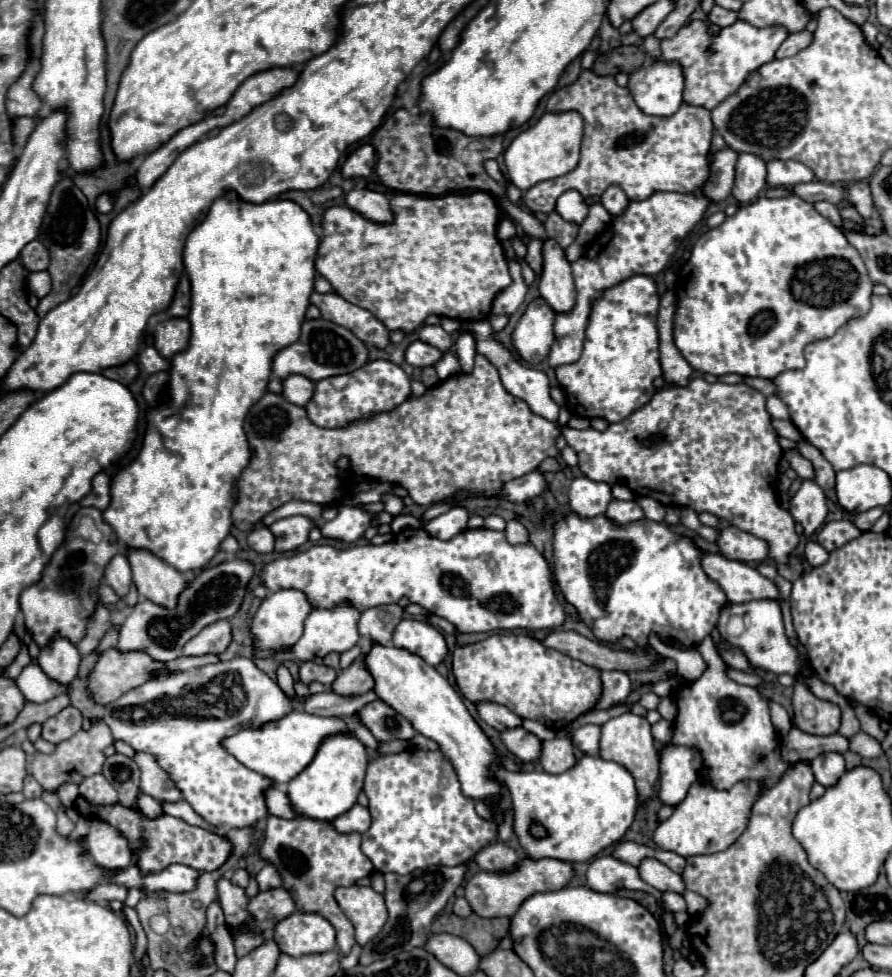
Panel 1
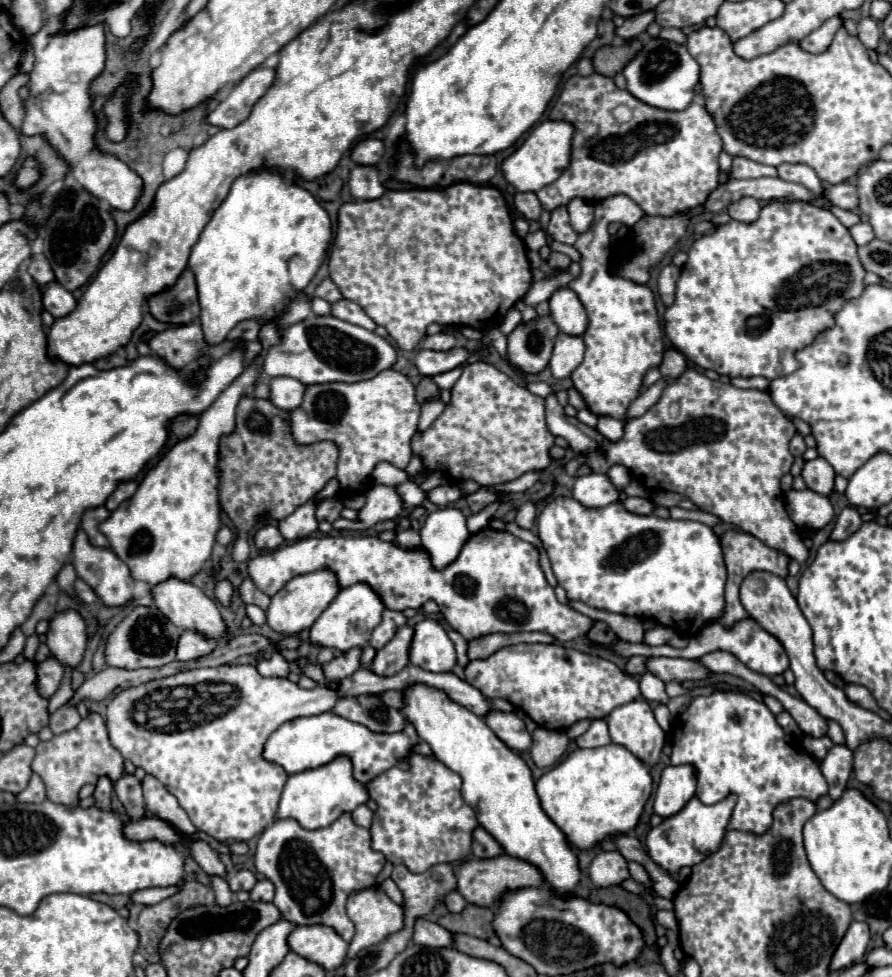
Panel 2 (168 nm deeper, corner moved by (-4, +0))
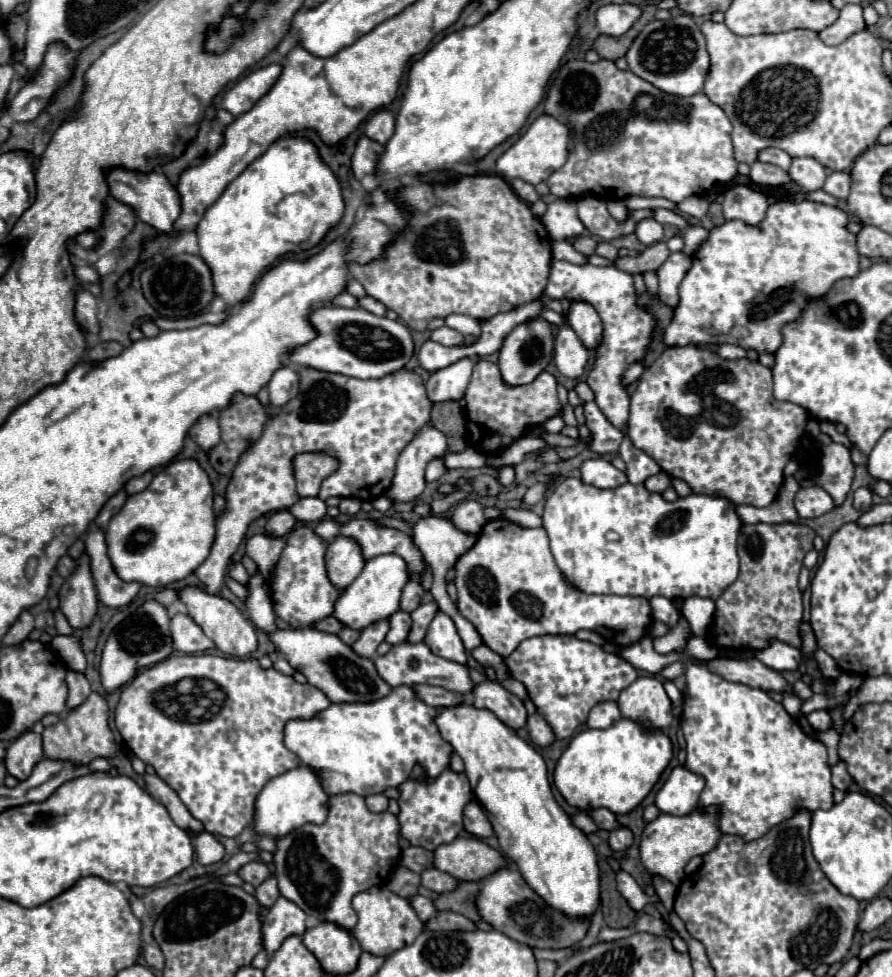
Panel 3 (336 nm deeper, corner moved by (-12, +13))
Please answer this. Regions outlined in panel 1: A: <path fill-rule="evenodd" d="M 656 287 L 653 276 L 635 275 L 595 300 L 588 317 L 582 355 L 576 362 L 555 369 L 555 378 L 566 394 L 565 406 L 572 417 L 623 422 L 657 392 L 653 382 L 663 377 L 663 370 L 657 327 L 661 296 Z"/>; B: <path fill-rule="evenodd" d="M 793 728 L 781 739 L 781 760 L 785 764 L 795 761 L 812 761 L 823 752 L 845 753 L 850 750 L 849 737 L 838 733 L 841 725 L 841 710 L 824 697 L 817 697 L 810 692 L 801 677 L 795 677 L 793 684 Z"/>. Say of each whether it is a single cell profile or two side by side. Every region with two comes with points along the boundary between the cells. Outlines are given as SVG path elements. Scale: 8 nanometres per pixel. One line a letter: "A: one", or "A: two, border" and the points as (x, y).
A: one
B: two, border (793, 725), (802, 731), (815, 735), (837, 733)

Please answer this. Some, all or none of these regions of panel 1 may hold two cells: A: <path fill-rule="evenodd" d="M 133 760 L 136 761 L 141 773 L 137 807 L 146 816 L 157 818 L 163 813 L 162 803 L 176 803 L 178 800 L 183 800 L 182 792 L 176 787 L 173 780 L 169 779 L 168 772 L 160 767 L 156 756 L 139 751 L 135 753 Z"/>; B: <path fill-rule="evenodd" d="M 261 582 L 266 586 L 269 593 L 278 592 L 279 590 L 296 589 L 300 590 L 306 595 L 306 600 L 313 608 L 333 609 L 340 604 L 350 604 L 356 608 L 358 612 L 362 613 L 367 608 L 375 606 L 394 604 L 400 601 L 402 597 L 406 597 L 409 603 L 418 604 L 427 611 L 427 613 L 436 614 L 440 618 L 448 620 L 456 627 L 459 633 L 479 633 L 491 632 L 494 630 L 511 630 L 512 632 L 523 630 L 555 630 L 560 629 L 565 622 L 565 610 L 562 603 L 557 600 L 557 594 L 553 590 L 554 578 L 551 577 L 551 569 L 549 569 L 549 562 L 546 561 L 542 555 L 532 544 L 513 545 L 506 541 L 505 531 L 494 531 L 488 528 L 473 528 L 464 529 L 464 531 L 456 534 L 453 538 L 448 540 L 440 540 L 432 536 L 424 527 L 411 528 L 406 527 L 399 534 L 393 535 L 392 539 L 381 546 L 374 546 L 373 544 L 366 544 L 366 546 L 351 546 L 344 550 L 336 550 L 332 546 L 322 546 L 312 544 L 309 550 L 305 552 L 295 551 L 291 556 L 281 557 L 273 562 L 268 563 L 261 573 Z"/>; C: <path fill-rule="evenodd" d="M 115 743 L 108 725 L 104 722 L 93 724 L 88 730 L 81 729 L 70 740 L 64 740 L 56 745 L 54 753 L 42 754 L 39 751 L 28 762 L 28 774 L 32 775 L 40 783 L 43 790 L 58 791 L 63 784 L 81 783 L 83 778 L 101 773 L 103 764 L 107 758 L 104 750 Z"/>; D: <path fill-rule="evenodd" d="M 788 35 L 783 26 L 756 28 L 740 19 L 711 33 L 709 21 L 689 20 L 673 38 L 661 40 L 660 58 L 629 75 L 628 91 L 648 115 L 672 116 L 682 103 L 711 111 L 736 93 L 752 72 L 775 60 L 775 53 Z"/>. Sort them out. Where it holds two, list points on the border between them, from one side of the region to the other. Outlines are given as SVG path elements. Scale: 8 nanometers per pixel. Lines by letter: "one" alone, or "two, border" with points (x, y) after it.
A: two, border (140, 791), (148, 793), (161, 803)
B: one
C: one
D: two, border (661, 58), (673, 60), (682, 70), (684, 83), (682, 91), (683, 102)

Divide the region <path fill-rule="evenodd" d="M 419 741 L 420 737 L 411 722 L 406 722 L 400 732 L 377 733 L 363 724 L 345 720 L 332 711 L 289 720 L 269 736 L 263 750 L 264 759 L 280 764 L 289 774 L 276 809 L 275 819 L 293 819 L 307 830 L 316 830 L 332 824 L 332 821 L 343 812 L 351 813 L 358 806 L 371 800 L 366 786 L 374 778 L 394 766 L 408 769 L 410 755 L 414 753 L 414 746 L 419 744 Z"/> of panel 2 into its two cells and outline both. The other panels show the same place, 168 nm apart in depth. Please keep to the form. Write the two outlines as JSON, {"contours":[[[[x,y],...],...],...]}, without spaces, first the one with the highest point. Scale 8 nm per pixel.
{"contours":[[[[328,711],[316,716],[295,718],[282,724],[269,736],[263,755],[264,759],[284,767],[289,775],[320,768],[335,758],[346,757],[352,764],[352,777],[366,787],[370,781],[394,766],[408,769],[410,755],[414,753],[414,746],[419,741],[420,737],[411,722],[406,722],[400,732],[377,733],[363,724],[345,720]]],[[[339,757],[320,768],[288,775],[284,785],[275,819],[293,819],[302,828],[316,830],[324,828],[336,820],[343,812],[352,812],[366,804],[370,795],[365,786],[352,777],[352,764],[346,757]]]]}

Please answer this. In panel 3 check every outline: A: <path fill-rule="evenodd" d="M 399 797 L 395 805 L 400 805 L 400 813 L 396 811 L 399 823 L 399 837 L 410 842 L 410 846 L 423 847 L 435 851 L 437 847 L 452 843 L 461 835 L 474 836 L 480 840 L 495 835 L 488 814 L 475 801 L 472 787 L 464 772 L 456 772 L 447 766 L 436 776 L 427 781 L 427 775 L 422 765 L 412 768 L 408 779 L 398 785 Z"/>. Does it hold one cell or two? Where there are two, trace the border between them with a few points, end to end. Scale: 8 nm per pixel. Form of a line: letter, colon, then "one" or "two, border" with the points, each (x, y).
A: two, border (474, 800), (463, 809), (462, 823), (465, 832)

